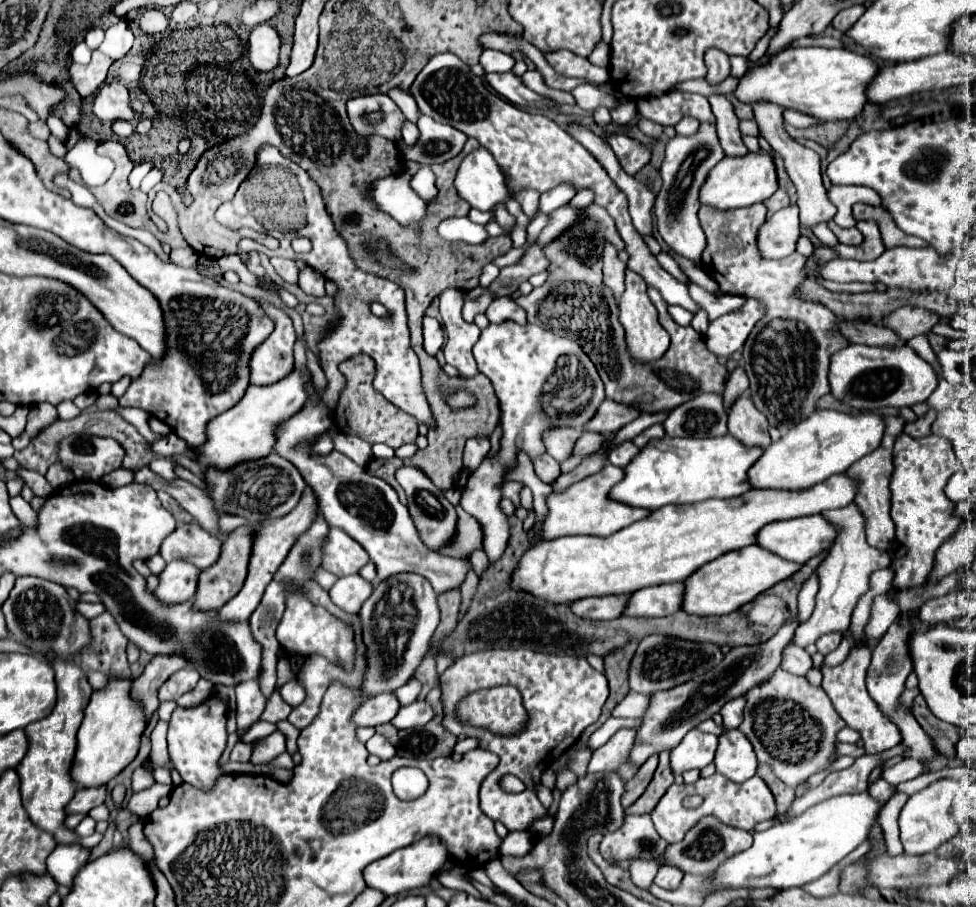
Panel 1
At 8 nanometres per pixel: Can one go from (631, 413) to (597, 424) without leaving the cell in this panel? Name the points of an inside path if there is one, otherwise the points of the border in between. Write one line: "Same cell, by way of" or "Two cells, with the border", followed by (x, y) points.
Same cell, by way of (614, 423)

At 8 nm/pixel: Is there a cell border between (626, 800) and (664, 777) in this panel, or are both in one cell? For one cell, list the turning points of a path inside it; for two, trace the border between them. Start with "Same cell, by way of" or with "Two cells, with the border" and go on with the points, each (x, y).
Two cells, with the border (635, 802), (643, 795), (643, 792), (645, 792), (647, 786), (649, 786), (651, 780), (653, 779), (655, 770), (657, 769), (659, 763), (658, 755)

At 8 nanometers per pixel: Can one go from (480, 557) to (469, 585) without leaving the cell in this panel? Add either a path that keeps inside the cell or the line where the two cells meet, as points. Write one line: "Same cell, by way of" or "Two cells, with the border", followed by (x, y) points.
Two cells, with the border (470, 557), (470, 561), (473, 565), (474, 571), (477, 573), (477, 576), (479, 577)

